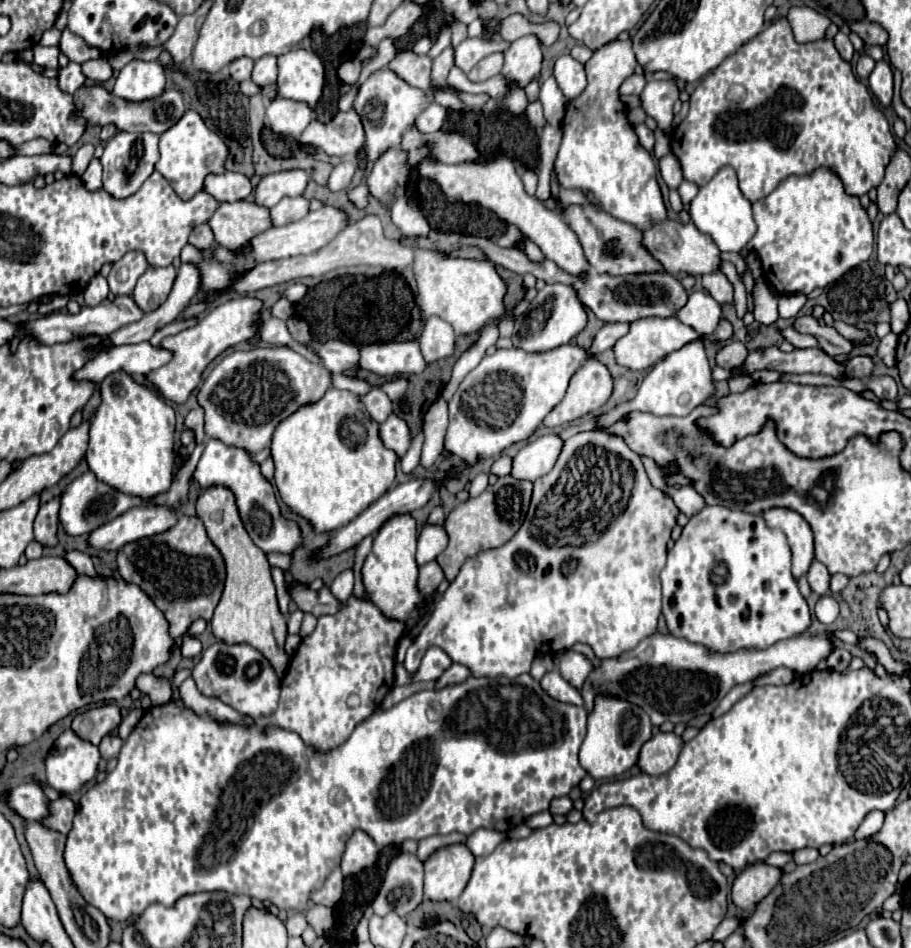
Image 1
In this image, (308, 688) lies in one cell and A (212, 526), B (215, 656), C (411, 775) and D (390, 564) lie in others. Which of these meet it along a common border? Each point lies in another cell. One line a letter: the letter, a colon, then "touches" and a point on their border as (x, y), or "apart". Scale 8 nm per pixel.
A: touches (286, 668)
B: touches (277, 701)
C: touches (313, 745)
D: touches (386, 616)

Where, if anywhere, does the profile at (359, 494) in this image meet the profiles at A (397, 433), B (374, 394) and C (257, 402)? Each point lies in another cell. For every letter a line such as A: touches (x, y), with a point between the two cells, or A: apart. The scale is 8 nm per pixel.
A: touches (383, 445)
B: touches (366, 410)
C: touches (296, 411)

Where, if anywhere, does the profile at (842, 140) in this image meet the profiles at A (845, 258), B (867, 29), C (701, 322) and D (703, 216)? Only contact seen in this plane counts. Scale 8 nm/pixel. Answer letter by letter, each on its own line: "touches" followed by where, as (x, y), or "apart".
A: touches (810, 174)
B: apart
C: apart
D: touches (737, 181)

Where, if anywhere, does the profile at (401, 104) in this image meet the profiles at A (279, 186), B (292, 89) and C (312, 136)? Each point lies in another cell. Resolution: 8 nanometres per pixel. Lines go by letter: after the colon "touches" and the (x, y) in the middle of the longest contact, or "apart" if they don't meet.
A: apart
B: apart
C: touches (362, 126)

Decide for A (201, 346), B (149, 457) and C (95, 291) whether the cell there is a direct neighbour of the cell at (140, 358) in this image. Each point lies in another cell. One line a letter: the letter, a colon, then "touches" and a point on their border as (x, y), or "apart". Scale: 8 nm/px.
A: touches (166, 362)
B: touches (113, 373)
C: apart

